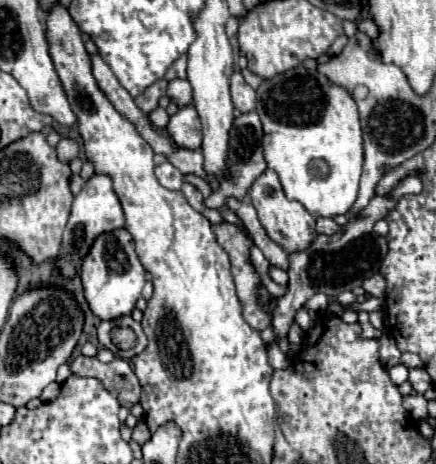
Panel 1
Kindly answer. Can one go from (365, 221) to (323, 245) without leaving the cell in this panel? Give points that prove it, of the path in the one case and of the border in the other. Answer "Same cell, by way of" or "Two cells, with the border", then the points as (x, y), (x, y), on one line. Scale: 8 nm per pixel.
Same cell, by way of (332, 247)

